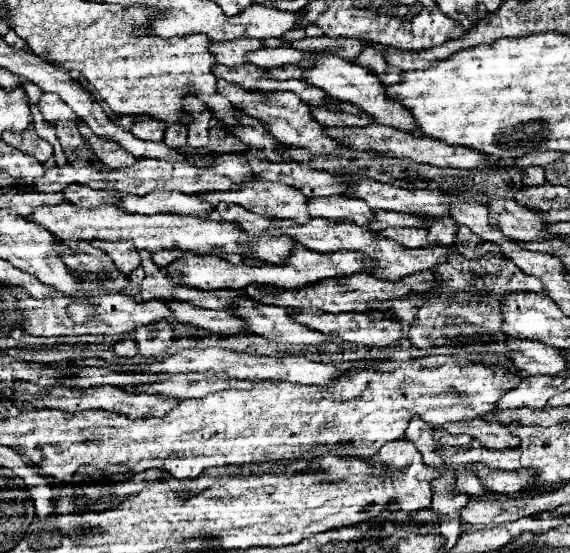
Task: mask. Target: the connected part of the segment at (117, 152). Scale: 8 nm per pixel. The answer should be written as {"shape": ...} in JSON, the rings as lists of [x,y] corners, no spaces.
{"shape":[[[80,123],[80,135],[88,141],[90,149],[96,153],[96,157],[110,169],[126,168],[134,165],[137,159],[127,151],[124,151],[116,141],[108,141],[104,137],[94,135],[88,125]]]}

